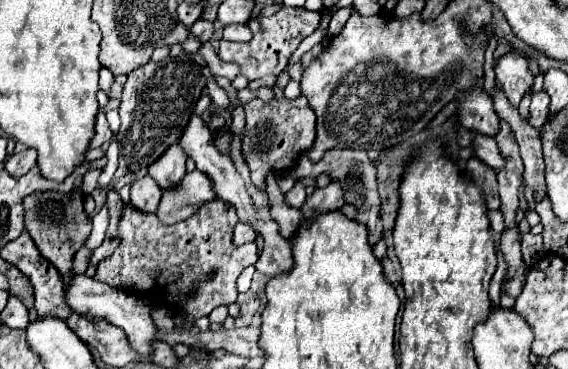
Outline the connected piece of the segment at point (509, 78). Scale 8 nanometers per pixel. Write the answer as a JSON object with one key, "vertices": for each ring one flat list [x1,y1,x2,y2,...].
{"vertices":[[507,52,495,66,497,86,505,92,511,106,519,106,521,98,533,88,533,74,523,56]]}

